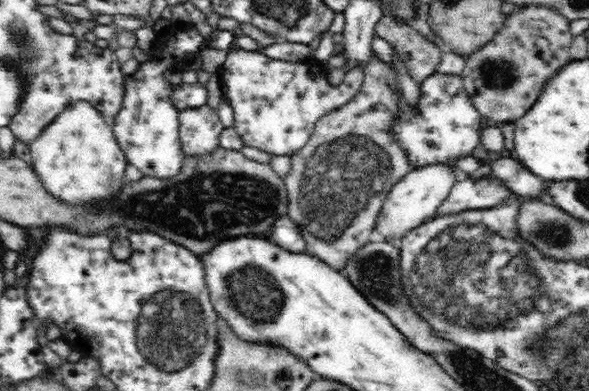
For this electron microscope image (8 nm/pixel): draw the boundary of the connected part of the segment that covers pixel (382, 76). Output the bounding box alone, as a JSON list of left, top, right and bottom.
[284,52,413,272]

